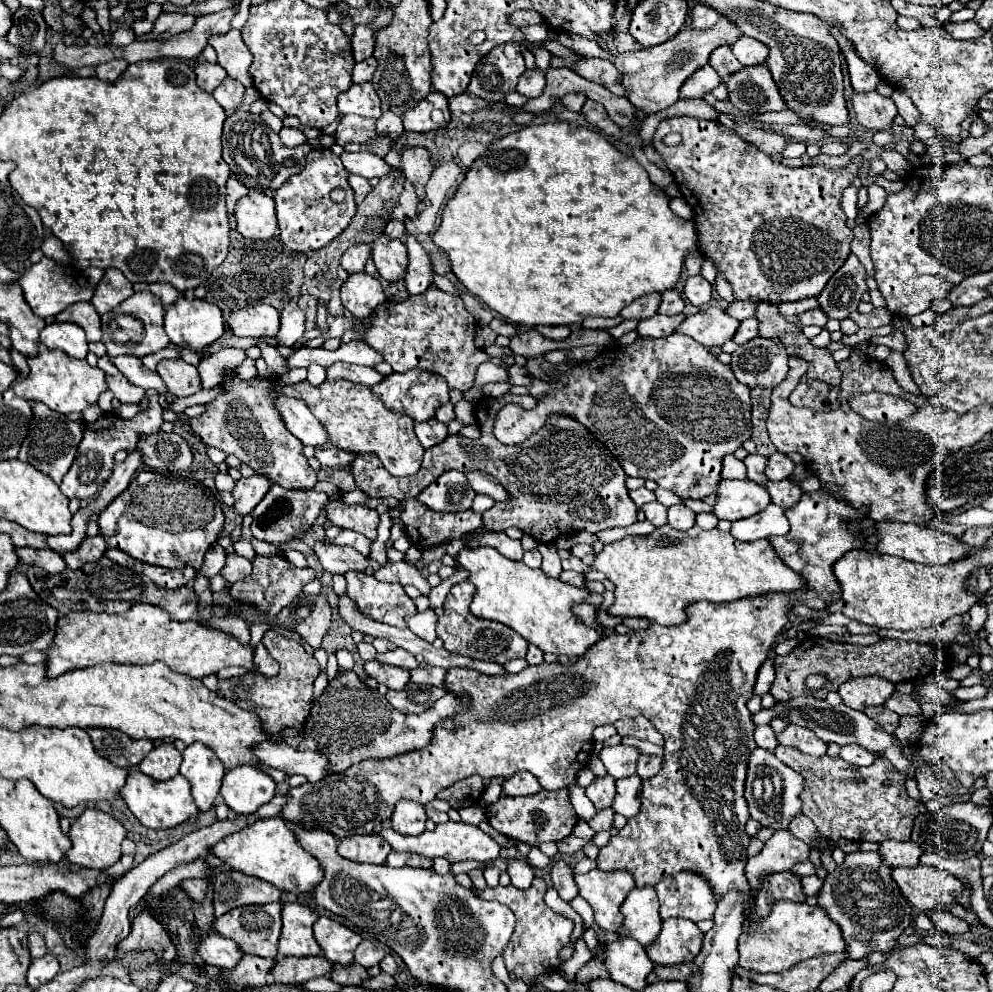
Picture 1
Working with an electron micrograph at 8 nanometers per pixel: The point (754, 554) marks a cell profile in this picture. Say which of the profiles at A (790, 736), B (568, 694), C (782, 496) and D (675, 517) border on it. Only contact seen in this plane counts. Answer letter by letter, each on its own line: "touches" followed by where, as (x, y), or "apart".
A: apart
B: touches (744, 596)
C: apart
D: touches (678, 528)

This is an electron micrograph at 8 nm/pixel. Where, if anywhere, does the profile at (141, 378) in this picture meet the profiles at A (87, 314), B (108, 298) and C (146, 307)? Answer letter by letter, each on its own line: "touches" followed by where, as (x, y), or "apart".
A: apart
B: apart
C: touches (126, 354)

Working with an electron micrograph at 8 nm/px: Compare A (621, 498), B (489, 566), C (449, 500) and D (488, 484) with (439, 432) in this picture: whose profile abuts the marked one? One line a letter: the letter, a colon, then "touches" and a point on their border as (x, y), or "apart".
A: touches (437, 444)
B: apart
C: apart
D: apart

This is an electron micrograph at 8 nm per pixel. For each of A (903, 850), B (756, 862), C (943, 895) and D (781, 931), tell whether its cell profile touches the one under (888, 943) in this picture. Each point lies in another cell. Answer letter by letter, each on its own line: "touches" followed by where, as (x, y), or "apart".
A: touches (884, 860)
B: apart
C: touches (900, 890)
D: touches (836, 923)

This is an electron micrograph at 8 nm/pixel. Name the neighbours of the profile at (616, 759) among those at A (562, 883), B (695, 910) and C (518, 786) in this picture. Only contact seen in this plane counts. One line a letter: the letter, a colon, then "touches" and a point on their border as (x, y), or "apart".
A: apart
B: apart
C: apart

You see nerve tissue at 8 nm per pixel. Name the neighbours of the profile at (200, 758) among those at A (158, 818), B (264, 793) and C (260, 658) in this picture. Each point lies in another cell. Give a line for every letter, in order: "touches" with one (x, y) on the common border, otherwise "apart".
A: touches (191, 791)
B: touches (221, 782)
C: apart

